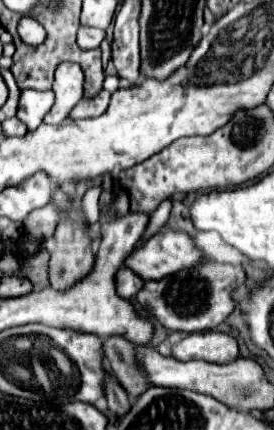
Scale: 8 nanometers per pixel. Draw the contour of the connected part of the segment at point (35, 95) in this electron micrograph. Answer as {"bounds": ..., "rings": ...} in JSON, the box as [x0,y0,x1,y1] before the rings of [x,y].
{"bounds":[17,88,53,130],"rings":[[[25,88],[21,90],[21,98],[19,98],[19,110],[17,110],[17,118],[27,126],[27,130],[35,130],[41,122],[43,116],[49,112],[49,108],[53,106],[53,92],[51,90],[31,90]]]}

